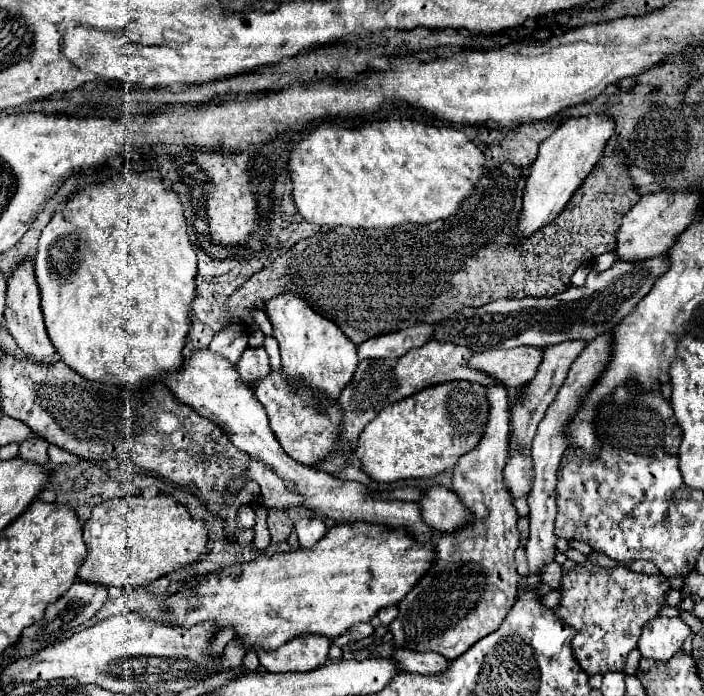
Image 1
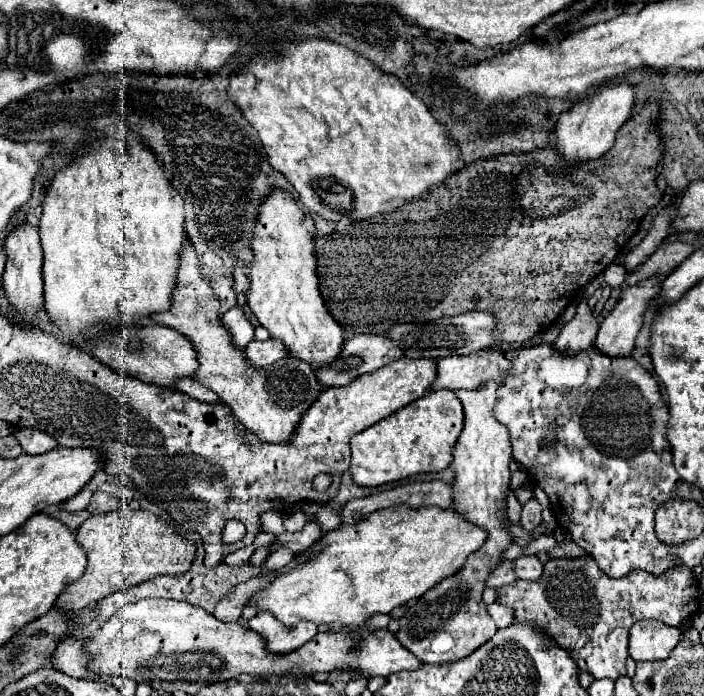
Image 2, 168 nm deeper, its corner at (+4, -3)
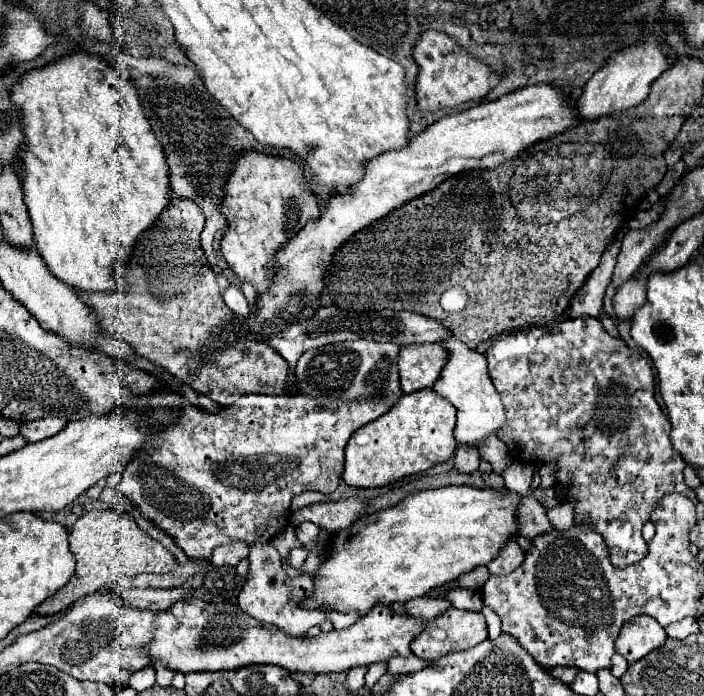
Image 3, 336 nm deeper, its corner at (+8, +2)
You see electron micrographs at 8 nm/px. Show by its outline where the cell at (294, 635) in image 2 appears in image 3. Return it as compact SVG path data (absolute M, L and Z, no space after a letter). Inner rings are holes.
M253 543L253 545L249 545L249 573L247 573L247 581L245 581L243 589L239 591L237 603L253 619L273 623L281 631L287 631L293 637L301 637L313 625L321 625L326 619L332 622L335 630L341 630L351 627L357 619L363 617L357 611L343 613L335 609L327 609L327 607L321 607L321 609L303 607L303 599L311 596L312 591L313 581L311 581L311 575L289 577L285 573L285 569L283 569L281 555L277 553L277 549L273 545L269 545L269 543Z

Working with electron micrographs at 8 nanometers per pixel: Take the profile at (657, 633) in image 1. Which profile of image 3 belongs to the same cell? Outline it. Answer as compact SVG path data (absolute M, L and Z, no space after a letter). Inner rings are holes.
M639 615L623 623L615 639L615 651L631 663L631 661L639 661L655 647L661 647L665 639L667 633L655 619L647 615Z

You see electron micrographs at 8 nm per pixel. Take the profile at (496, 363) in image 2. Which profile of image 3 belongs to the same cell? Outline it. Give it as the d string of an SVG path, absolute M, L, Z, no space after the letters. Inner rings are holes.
M439 343L427 345L407 345L399 347L399 375L403 393L413 393L419 389L433 387L439 379L439 371L447 361L447 351Z

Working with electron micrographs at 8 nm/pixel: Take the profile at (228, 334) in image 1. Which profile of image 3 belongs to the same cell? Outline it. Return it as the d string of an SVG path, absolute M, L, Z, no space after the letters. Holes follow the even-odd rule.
M229 285L221 295L223 295L223 301L227 303L227 307L229 307L235 315L247 317L247 315L251 313L251 309L249 309L249 305L247 305L247 299L245 299L245 295L241 293L239 287Z

